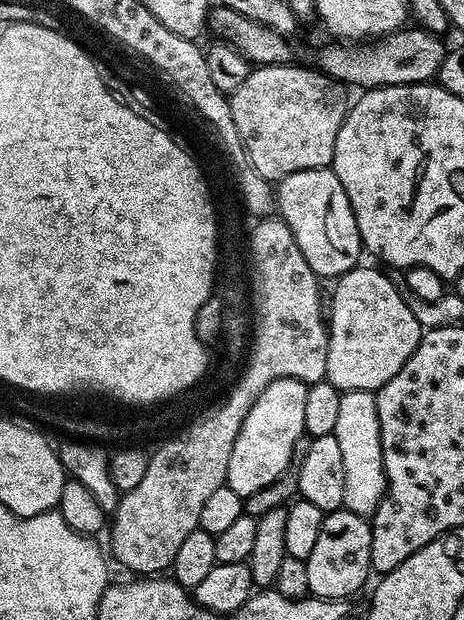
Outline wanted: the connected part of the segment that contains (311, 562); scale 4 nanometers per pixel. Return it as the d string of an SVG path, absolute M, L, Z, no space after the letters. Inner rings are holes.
M343 507L324 514L322 531L318 531L314 551L310 551L306 561L306 576L310 582L309 594L331 601L352 599L368 581L368 573L370 574L372 569L371 542L372 527L368 517L359 517L354 511Z

